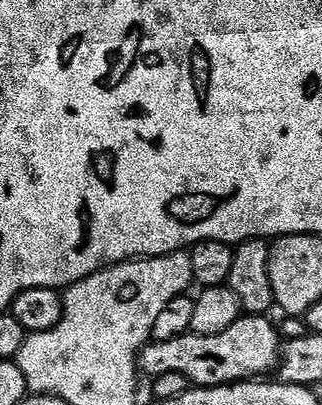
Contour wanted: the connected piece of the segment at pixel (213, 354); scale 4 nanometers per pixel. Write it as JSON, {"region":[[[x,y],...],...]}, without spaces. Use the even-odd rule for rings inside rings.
{"region":[[[242,315],[227,331],[219,331],[219,335],[199,335],[195,332],[184,333],[181,337],[166,341],[150,340],[139,354],[139,369],[146,378],[178,373],[183,375],[194,386],[213,389],[217,385],[235,385],[250,379],[261,379],[278,368],[283,348],[283,337],[276,324],[269,322],[265,315]]]}

